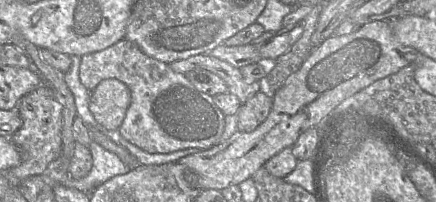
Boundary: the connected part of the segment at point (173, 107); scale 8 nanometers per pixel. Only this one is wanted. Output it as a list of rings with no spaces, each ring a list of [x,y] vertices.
[[[125,38],[104,50],[81,56],[79,78],[89,91],[105,79],[119,80],[129,88],[131,103],[118,131],[124,139],[148,153],[164,154],[187,148],[205,150],[222,140],[225,115],[216,106],[213,97],[199,92],[184,74],[173,71],[167,63],[147,56]]]

